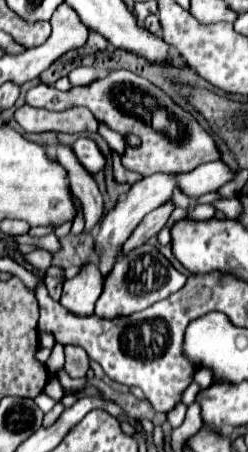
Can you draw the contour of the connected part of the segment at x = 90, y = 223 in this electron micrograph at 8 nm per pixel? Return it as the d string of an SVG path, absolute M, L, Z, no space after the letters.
M56 144L56 160L62 164L62 168L66 168L70 190L82 202L82 208L84 208L86 230L92 232L98 226L98 222L102 218L102 210L104 210L100 190L98 190L92 174L88 174L86 168L78 162L78 158L74 156L70 146Z

